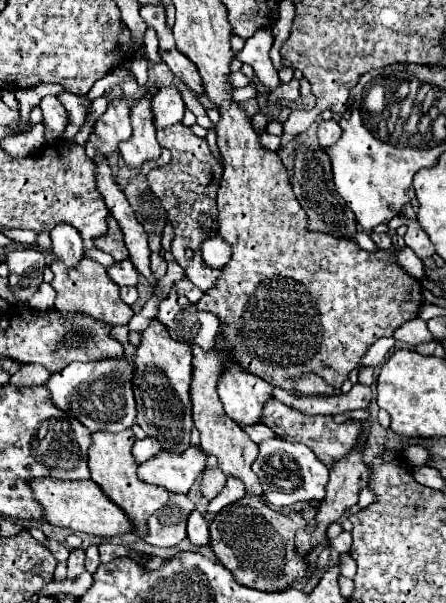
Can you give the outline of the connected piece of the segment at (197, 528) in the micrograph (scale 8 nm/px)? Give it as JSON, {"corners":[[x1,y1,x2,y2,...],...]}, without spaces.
{"corners":[[192,511,188,517,188,539,192,545,206,545,210,535,208,535,208,523,202,517,202,513]]}

